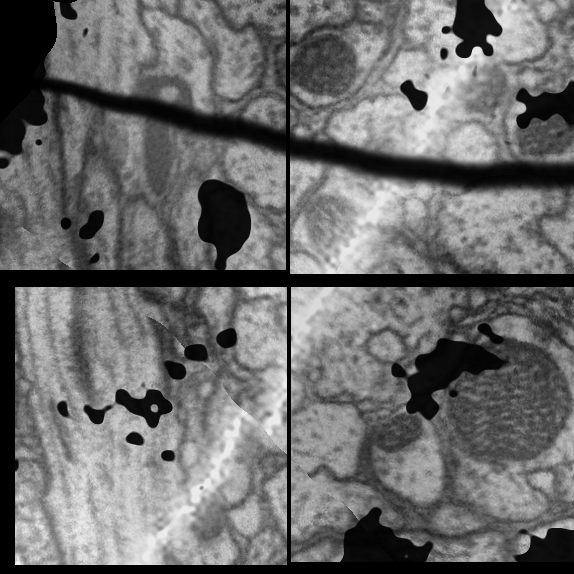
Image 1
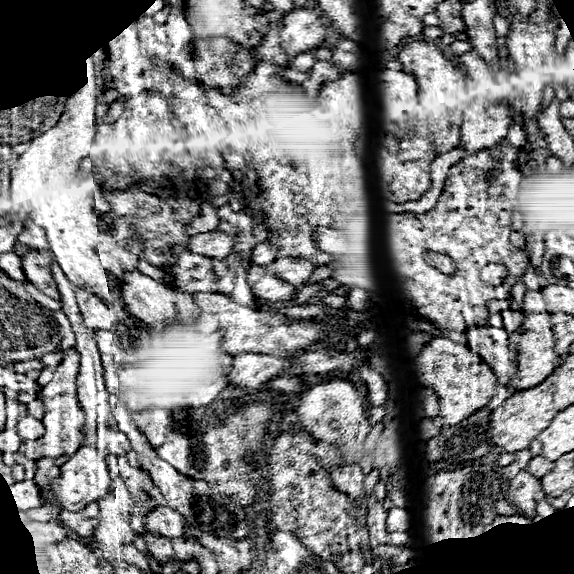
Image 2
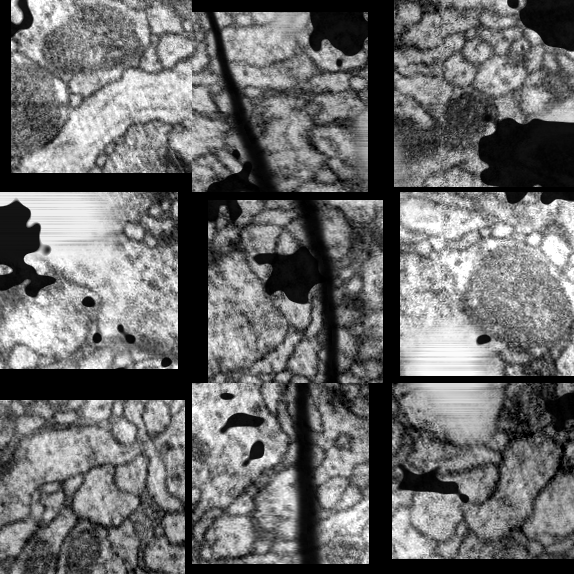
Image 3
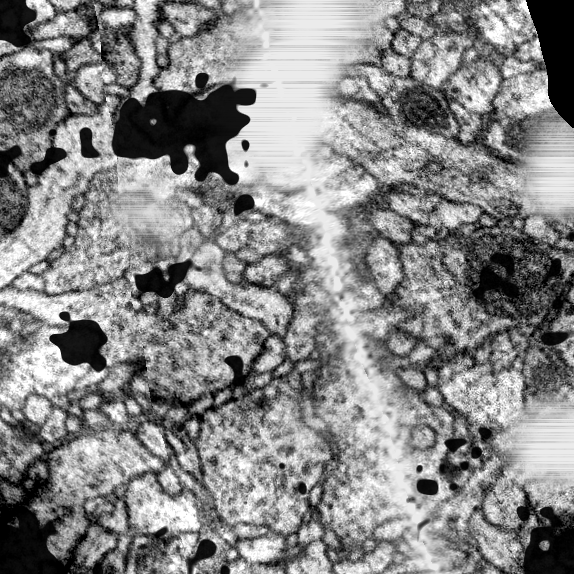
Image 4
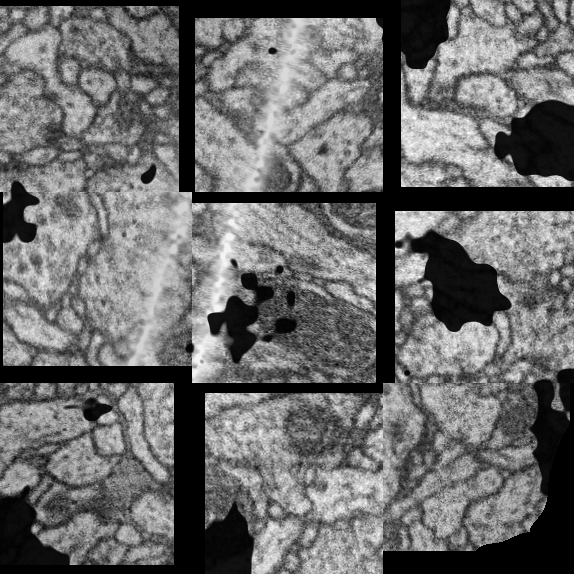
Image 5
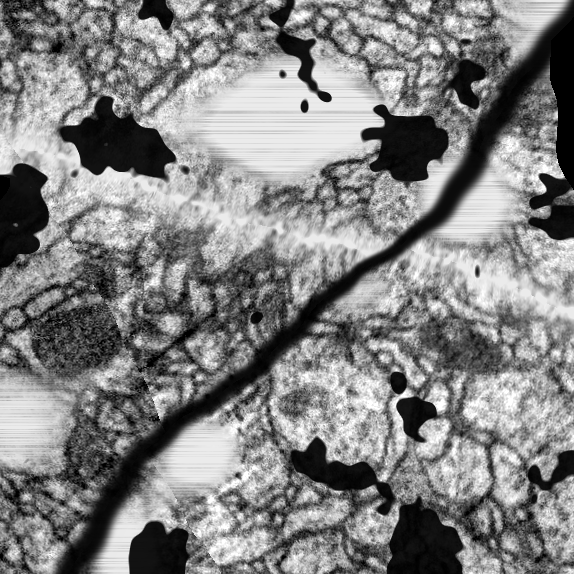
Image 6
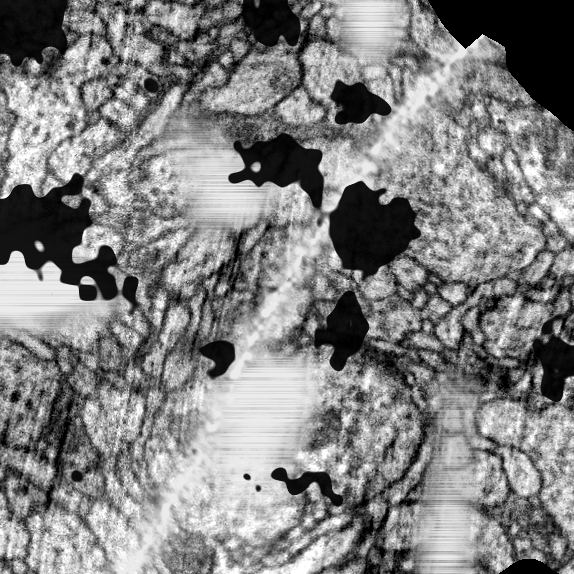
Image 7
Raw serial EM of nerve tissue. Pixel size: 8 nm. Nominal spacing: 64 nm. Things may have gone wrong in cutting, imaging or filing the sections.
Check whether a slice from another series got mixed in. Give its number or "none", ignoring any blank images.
1

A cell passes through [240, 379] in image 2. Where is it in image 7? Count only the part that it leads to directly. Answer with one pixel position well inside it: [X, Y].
[175, 178]

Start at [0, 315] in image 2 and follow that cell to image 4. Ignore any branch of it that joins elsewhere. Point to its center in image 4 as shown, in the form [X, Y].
[116, 49]

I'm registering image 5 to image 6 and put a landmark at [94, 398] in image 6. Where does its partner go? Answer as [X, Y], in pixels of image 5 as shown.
[318, 377]

